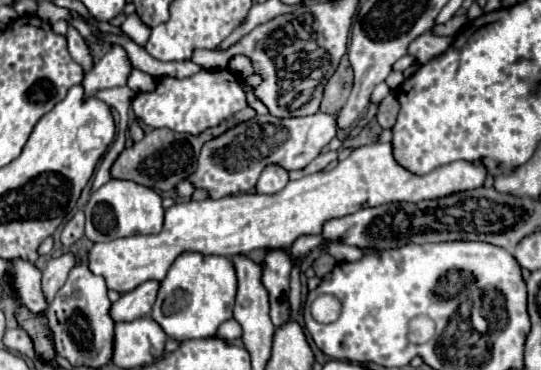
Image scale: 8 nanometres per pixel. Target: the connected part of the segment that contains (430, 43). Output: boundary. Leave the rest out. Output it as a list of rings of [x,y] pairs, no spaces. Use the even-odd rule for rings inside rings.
[[[429,29],[429,31],[425,31],[425,35],[419,35],[409,45],[409,55],[417,57],[419,63],[427,63],[429,59],[441,55],[449,47],[451,41],[453,41],[451,37],[439,37],[433,33],[433,29]]]

